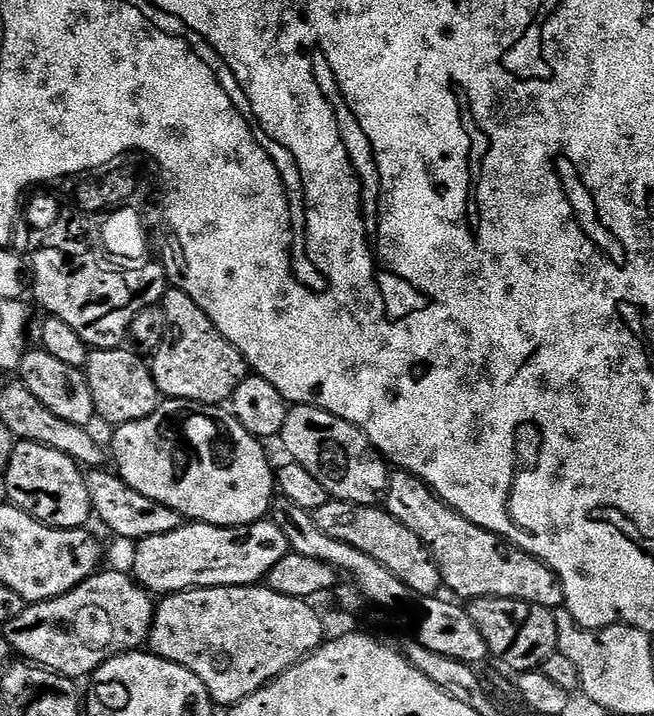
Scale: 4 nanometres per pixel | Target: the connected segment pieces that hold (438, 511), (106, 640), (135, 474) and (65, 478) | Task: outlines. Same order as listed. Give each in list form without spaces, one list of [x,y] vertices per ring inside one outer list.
[[[396,470],[391,473],[386,493],[386,511],[402,522],[432,552],[445,589],[460,596],[497,596],[514,598],[537,604],[543,608],[557,609],[564,603],[564,587],[559,578],[538,558],[508,543],[493,532],[479,528],[474,522],[455,512],[441,500],[427,484],[411,472]]]
[[[127,571],[104,572],[86,578],[74,590],[62,594],[58,598],[43,600],[37,604],[29,604],[14,622],[3,629],[2,634],[8,639],[8,647],[17,657],[33,664],[40,664],[52,672],[73,678],[91,677],[112,656],[123,656],[126,652],[135,652],[145,647],[152,629],[152,619],[156,613],[157,601],[153,593],[136,581]]]
[[[168,398],[156,407],[154,414],[138,422],[121,424],[113,432],[116,433],[112,436],[110,456],[116,459],[114,468],[119,476],[138,494],[178,510],[185,521],[237,528],[269,515],[277,491],[274,464],[264,453],[265,445],[249,434],[227,407]]]
[[[19,441],[10,458],[8,467],[3,469],[4,488],[8,491],[7,503],[15,508],[21,508],[26,514],[30,514],[35,520],[41,520],[52,528],[83,528],[93,519],[92,503],[90,502],[90,490],[86,490],[84,481],[85,473],[81,465],[71,460],[62,450],[50,450],[50,446],[42,446],[38,442]]]

